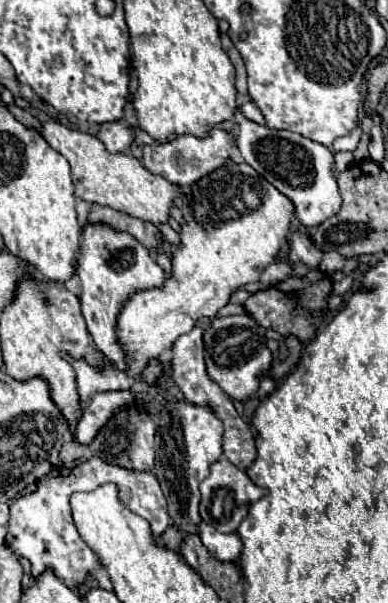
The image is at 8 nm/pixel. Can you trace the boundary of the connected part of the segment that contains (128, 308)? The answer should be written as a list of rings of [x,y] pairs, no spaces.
[[[246,162],[222,166],[194,182],[180,210],[186,224],[180,230],[182,246],[172,256],[172,278],[164,282],[164,288],[136,292],[118,316],[118,338],[128,354],[130,368],[120,372],[114,364],[104,364],[102,370],[92,370],[84,360],[72,360],[64,354],[74,364],[82,404],[96,392],[128,390],[146,362],[172,348],[178,336],[196,326],[198,318],[216,316],[228,304],[232,292],[248,282],[258,282],[260,270],[272,264],[286,244],[294,216],[292,200]]]

